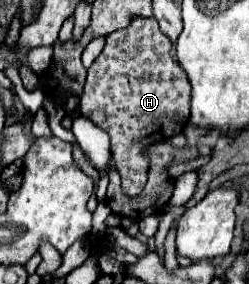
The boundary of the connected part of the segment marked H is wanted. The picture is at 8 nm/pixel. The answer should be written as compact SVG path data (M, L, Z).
M135 17L131 27L113 31L101 55L87 69L85 89L79 101L81 115L111 137L111 157L127 197L143 191L147 161L141 157L145 145L159 143L185 129L189 119L191 83L171 57L173 43L159 29L155 17Z

